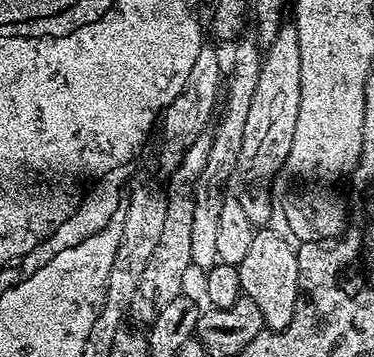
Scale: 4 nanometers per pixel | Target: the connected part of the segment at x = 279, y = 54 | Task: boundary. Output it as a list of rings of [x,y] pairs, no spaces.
[[[284,23],[277,31],[277,39],[266,46],[261,71],[257,79],[257,91],[249,106],[245,122],[245,136],[241,143],[241,155],[237,155],[237,167],[229,182],[230,196],[241,203],[249,223],[257,227],[268,224],[271,217],[271,184],[283,171],[289,147],[293,147],[293,131],[297,131],[297,115],[301,107],[301,47],[294,23]]]

